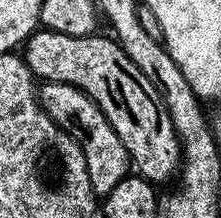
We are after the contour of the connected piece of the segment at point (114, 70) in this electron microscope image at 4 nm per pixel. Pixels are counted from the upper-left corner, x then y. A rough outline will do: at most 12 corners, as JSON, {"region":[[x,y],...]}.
{"region":[[39,28],[35,78],[89,95],[137,176],[179,172],[156,87],[117,41]]}

